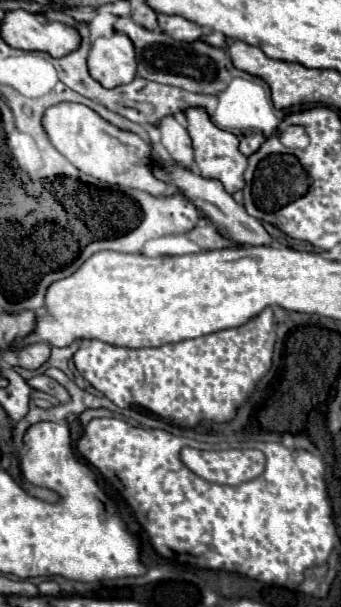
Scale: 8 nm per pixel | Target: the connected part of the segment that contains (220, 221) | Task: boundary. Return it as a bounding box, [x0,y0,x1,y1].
[154,163,272,245]

